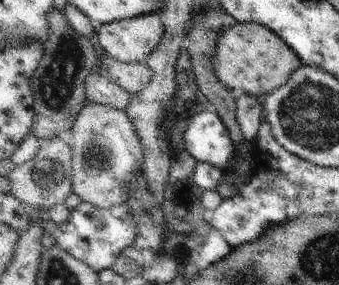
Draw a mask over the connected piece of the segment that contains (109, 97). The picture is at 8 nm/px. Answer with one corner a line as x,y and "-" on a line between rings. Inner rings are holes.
106,72
86,78
86,95
89,103
110,105
124,111
132,106
133,94
114,83

